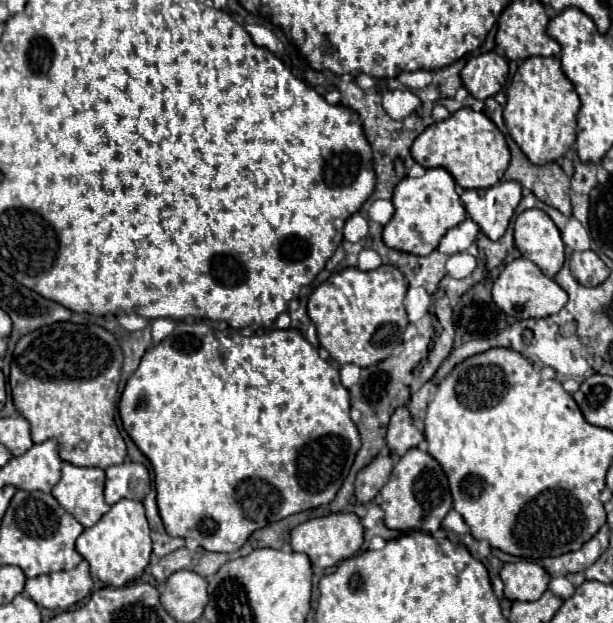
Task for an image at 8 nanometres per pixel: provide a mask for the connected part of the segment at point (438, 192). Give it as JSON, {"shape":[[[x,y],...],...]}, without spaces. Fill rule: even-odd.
{"shape":[[[429,168],[421,178],[403,178],[393,192],[395,214],[383,228],[383,242],[395,250],[427,256],[431,254],[443,234],[467,218],[463,202],[455,190],[453,176],[443,168]]]}

